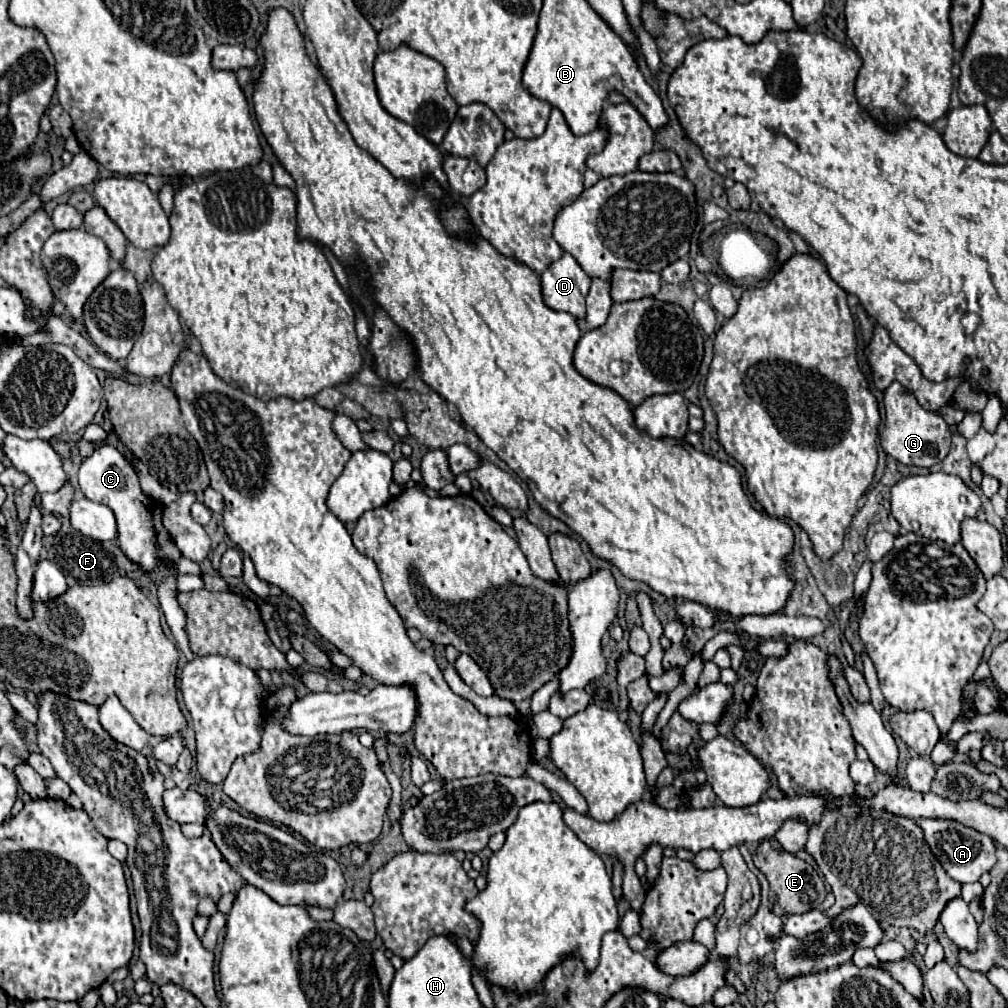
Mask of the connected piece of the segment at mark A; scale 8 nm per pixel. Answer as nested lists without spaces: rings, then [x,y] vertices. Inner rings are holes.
[[[921,817],[915,819],[915,823],[921,827],[925,843],[929,845],[931,853],[937,857],[937,861],[941,863],[941,867],[945,869],[945,873],[959,881],[959,883],[975,883],[979,881],[979,877],[987,871],[991,871],[991,867],[995,865],[995,843],[991,837],[969,829],[957,821],[949,821],[949,819],[929,819],[929,817]]]

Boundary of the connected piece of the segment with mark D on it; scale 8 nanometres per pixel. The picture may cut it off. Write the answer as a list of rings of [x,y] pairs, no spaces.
[[[571,255],[553,261],[541,275],[543,299],[555,311],[567,311],[577,319],[585,319],[585,297],[591,279]]]

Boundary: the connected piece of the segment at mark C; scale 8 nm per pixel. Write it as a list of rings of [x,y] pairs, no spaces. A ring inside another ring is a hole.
[[[103,445],[95,449],[83,463],[77,475],[81,493],[97,503],[105,503],[117,517],[117,543],[121,551],[141,565],[145,571],[153,571],[157,567],[157,561],[161,563],[177,563],[181,553],[171,541],[169,533],[165,531],[161,523],[161,509],[163,505],[157,501],[151,501],[147,495],[143,495],[139,487],[139,479],[131,467],[131,463],[111,445]],[[159,515],[159,521],[157,521]]]

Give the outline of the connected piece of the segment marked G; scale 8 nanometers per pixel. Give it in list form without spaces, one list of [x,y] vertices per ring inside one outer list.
[[[891,383],[885,389],[885,429],[879,437],[881,447],[887,455],[897,459],[903,465],[933,467],[937,461],[943,461],[951,449],[951,431],[941,415],[925,411],[917,399],[901,383]]]

